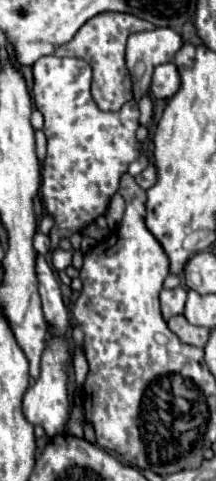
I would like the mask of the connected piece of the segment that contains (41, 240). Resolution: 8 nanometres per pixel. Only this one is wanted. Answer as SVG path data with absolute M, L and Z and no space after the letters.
M37 231L33 238L33 246L37 253L47 254L50 250L49 236Z

